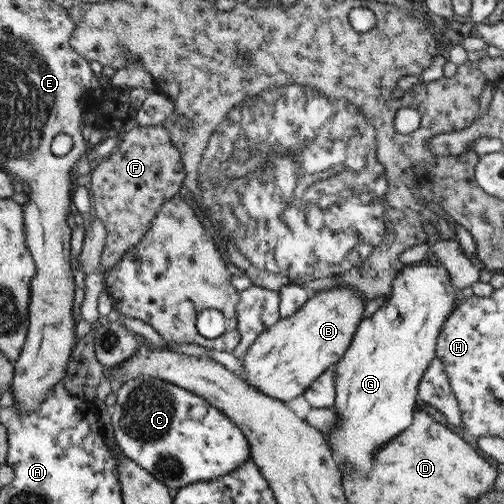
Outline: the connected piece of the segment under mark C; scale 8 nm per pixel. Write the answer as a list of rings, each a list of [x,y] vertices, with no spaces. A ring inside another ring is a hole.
[[[135,378],[123,383],[116,392],[116,397],[116,404],[112,408],[110,418],[118,447],[130,460],[147,469],[152,476],[156,477],[156,480],[163,481],[169,489],[179,489],[192,483],[207,483],[208,480],[214,480],[235,471],[251,459],[251,444],[243,429],[227,413],[207,404],[204,397],[188,389],[165,382],[160,378]],[[200,404],[207,406],[207,412],[202,419],[197,420],[189,416],[188,410]]]

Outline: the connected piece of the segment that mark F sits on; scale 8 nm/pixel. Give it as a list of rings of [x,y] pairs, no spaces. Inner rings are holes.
[[[139,125],[126,132],[110,157],[88,176],[94,196],[92,213],[102,220],[108,232],[99,264],[100,276],[105,281],[122,256],[145,237],[160,206],[179,194],[186,174],[180,151],[170,139],[168,129],[162,125]]]

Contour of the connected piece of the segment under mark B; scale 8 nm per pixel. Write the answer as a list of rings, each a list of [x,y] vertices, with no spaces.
[[[330,288],[327,291],[311,294],[309,302],[304,304],[300,311],[290,317],[281,318],[247,349],[246,354],[242,356],[244,374],[240,378],[246,384],[258,388],[260,392],[285,403],[302,395],[324,372],[336,366],[344,354],[347,354],[346,351],[357,332],[356,326],[360,324],[362,300],[363,297],[352,288]]]

